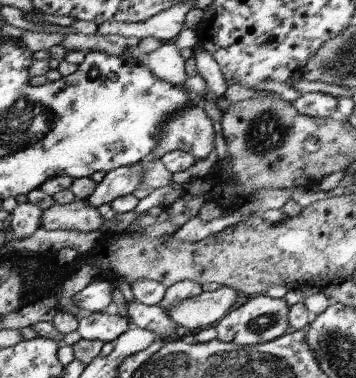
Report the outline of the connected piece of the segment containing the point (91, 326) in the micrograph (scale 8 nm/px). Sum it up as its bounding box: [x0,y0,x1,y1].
[77,312,130,343]

